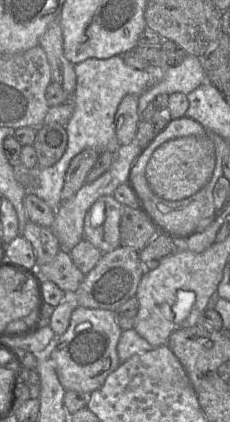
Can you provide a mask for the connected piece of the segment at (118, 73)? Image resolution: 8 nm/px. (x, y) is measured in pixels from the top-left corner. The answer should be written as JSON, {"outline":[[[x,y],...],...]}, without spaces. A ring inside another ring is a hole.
{"outline":[[[121,55],[112,56],[107,59],[88,58],[75,65],[75,73],[76,87],[71,97],[73,113],[68,123],[64,126],[68,136],[68,143],[65,153],[57,163],[50,167],[35,167],[27,170],[34,177],[37,177],[38,184],[34,187],[24,187],[26,189],[26,194],[31,193],[36,195],[44,200],[53,210],[57,210],[57,208],[61,205],[61,191],[64,184],[65,174],[71,160],[77,154],[88,148],[96,150],[99,154],[104,152],[116,152],[121,146],[116,136],[114,120],[118,106],[125,96],[130,94],[140,96],[138,103],[138,114],[139,119],[141,119],[142,112],[158,95],[170,95],[176,92],[187,95],[207,81],[204,69],[201,65],[200,57],[194,55],[187,55],[182,63],[176,66],[170,66],[165,69],[148,66],[147,69],[143,70],[138,70],[126,65]]]}

